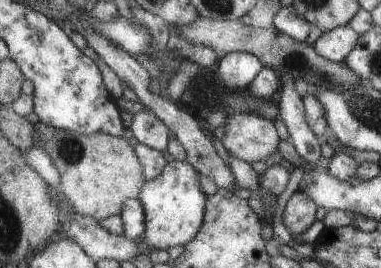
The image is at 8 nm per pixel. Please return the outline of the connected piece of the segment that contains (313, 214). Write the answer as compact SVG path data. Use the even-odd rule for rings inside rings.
M296 191L283 211L283 222L289 228L293 236L305 232L311 228L317 220L317 202L302 191Z

